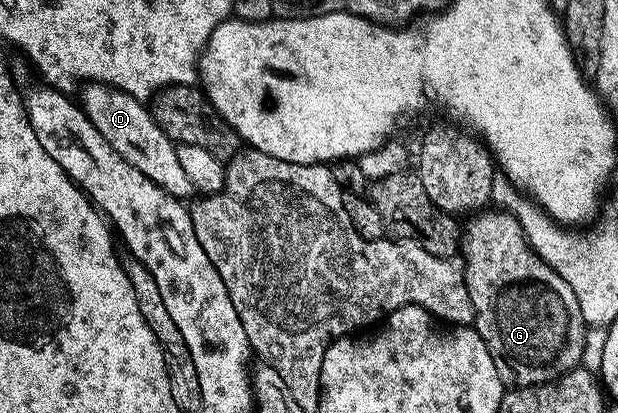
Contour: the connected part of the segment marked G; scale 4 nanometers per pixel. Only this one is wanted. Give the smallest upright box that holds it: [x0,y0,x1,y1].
[461,208,589,387]

